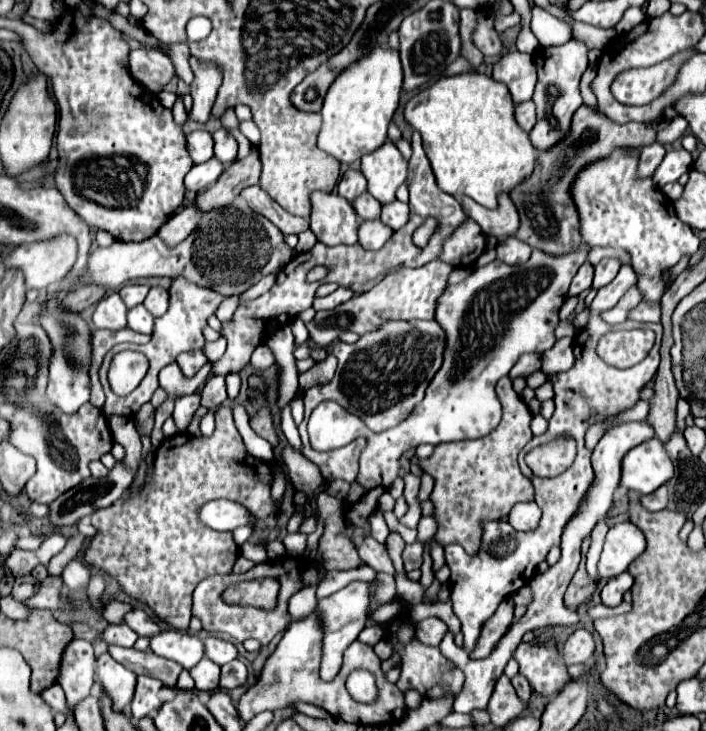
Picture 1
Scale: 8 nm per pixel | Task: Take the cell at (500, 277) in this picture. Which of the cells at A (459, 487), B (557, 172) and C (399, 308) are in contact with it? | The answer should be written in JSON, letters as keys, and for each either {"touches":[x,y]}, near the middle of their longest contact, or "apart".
{"A":{"touches":[491,430]},"B":{"touches":[556,255]},"C":{"touches":[436,300]}}

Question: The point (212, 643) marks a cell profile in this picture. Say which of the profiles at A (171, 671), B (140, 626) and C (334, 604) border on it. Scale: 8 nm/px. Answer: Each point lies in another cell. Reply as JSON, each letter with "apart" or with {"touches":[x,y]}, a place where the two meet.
{"A":"apart","B":"apart","C":"apart"}

